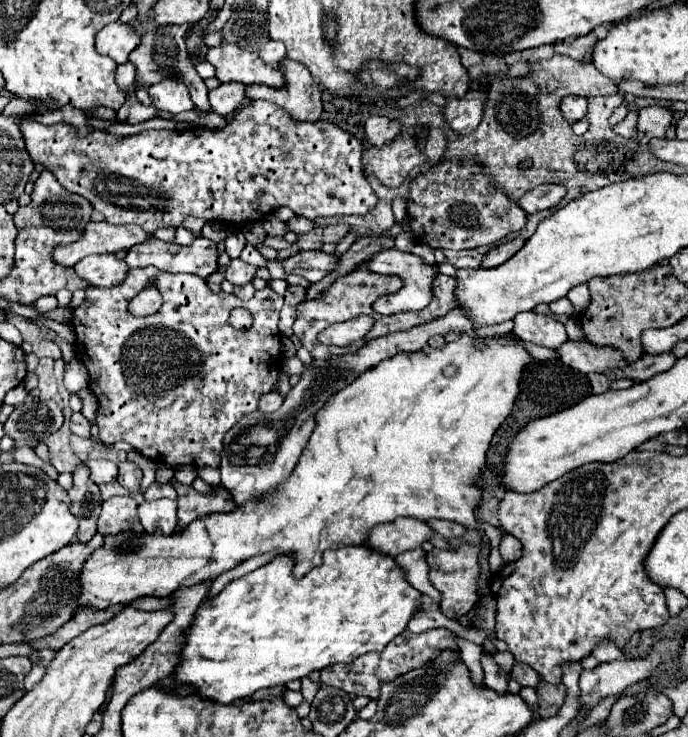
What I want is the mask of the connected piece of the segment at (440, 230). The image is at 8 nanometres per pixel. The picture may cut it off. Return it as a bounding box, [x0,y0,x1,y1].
[407,161,525,249]

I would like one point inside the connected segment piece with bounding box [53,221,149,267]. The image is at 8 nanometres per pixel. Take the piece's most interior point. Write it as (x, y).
(103, 237)

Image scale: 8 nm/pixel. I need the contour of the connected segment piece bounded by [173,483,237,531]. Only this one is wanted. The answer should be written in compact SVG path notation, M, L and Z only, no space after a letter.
M173 483L173 487L177 487L177 493L179 493L179 499L177 499L179 527L177 527L177 531L183 531L189 523L193 523L199 517L207 517L207 515L215 515L215 513L231 513L237 509L237 503L231 499L231 493L221 485L213 485L213 489L209 493L195 491L191 485Z

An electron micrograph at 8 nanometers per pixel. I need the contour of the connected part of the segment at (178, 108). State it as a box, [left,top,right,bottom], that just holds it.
[147,79,195,115]

